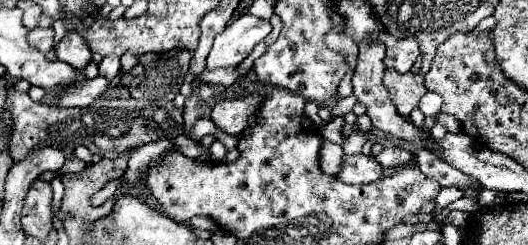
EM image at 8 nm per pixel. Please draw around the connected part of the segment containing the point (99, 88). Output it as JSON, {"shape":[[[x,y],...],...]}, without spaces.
{"shape":[[[95,77],[95,79],[83,79],[83,85],[79,85],[79,89],[71,89],[71,93],[67,93],[67,97],[63,97],[63,101],[51,101],[57,107],[87,107],[91,103],[95,103],[97,95],[105,93],[109,89],[111,81],[107,81],[105,77]]]}

